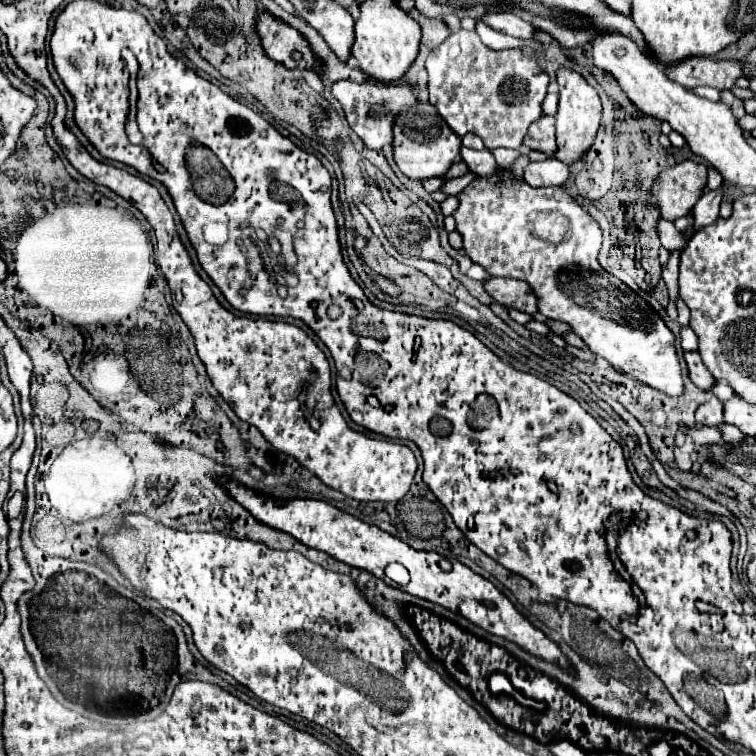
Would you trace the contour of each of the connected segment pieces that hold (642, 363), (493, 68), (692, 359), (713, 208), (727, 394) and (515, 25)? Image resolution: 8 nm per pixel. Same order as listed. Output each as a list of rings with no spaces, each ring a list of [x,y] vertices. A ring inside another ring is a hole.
[[[496,169],[492,175],[476,177],[458,197],[458,209],[452,213],[456,231],[462,235],[466,255],[482,265],[490,275],[522,279],[538,295],[538,311],[548,319],[564,321],[588,345],[588,349],[606,359],[616,371],[664,391],[682,393],[680,363],[674,349],[674,335],[664,321],[630,287],[606,273],[596,255],[602,245],[602,231],[596,219],[584,211],[564,187],[530,187],[514,179],[508,169]],[[534,211],[562,211],[570,215],[570,239],[550,247],[530,235]]]
[[[458,31],[452,33],[442,45],[438,45],[426,59],[428,69],[428,89],[430,89],[430,103],[438,109],[438,113],[444,117],[444,121],[450,125],[450,129],[464,137],[466,133],[476,133],[488,151],[506,147],[506,149],[518,149],[522,145],[522,139],[528,131],[528,125],[542,115],[542,101],[546,97],[548,87],[548,75],[540,69],[540,65],[522,53],[522,49],[504,49],[494,51],[478,39],[474,31]]]
[[[692,351],[692,353],[684,353],[684,361],[688,365],[688,373],[690,373],[690,379],[692,383],[702,389],[702,391],[708,391],[710,389],[710,383],[714,383],[710,371],[704,367],[698,351]]]
[[[722,191],[704,193],[702,199],[698,199],[698,203],[692,209],[692,213],[694,213],[694,229],[696,231],[710,225],[710,223],[714,223],[718,219],[720,201],[722,201]]]
[[[716,381],[716,383],[712,385],[710,393],[712,393],[712,395],[716,395],[720,401],[726,401],[726,399],[734,397],[734,391],[730,391],[730,385],[728,385],[726,381]]]
[[[502,13],[502,15],[484,15],[482,21],[486,21],[490,27],[494,27],[496,31],[510,35],[510,37],[518,37],[518,39],[532,39],[536,27],[526,23],[524,19],[520,19],[518,15],[510,15],[510,13]]]

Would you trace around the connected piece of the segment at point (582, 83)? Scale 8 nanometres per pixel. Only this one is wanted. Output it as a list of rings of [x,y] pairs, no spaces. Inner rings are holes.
[[[570,69],[558,71],[558,85],[560,85],[560,105],[558,105],[558,113],[556,113],[558,149],[556,149],[554,157],[564,161],[566,165],[572,165],[572,163],[580,161],[586,155],[586,151],[590,151],[590,147],[596,139],[598,125],[600,125],[602,105],[600,105],[600,97],[598,97],[596,89],[590,87],[582,75],[578,75]]]

